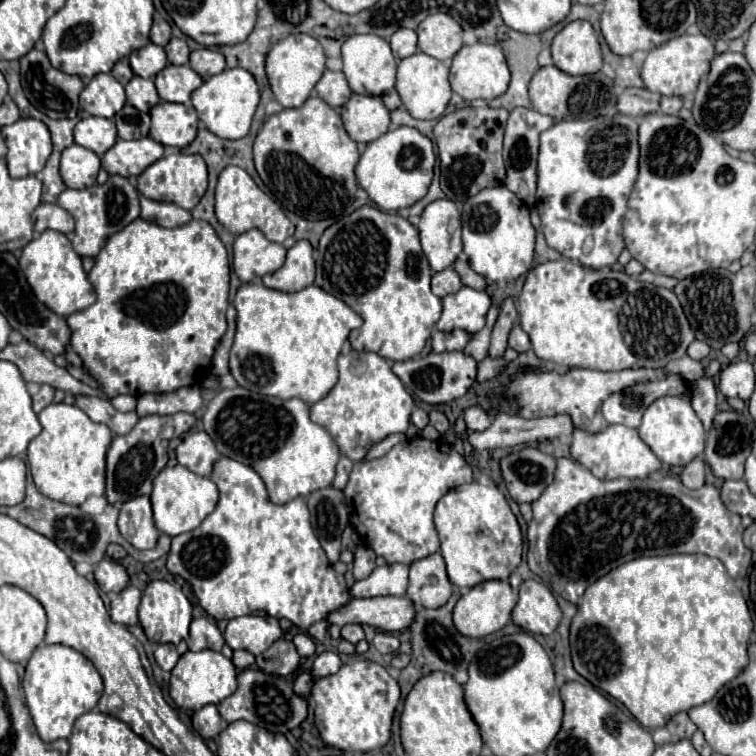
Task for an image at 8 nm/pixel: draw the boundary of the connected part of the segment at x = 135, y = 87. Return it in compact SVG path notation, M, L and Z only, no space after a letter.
M133 76L131 82L125 86L127 92L127 104L135 106L141 112L149 112L153 106L159 104L159 94L151 78Z

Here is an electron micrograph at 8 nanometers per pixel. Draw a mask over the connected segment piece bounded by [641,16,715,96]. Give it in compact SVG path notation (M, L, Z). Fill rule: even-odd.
M695 16L695 24L691 24L685 30L685 34L673 38L671 42L665 42L663 46L657 46L647 54L641 70L641 78L647 90L651 92L657 92L661 96L685 96L689 92L695 92L695 86L699 86L701 78L707 76L707 70L711 68L711 58L715 58L715 46L699 30Z

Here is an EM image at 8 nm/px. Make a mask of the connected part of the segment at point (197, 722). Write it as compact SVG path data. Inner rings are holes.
M213 704L203 706L201 710L193 712L193 726L205 740L215 738L223 730L221 716L219 716L219 712L217 712L217 708Z

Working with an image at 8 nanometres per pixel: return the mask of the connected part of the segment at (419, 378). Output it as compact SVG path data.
M441 352L441 354L427 354L425 358L413 358L405 362L395 362L393 372L401 378L405 388L415 392L423 402L429 404L445 404L465 396L465 392L475 382L475 358L467 356L465 352Z

